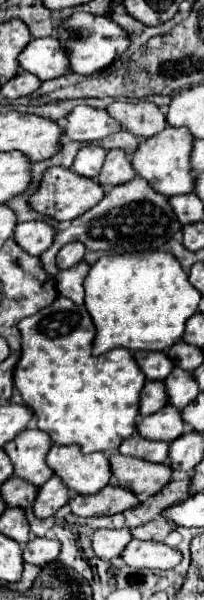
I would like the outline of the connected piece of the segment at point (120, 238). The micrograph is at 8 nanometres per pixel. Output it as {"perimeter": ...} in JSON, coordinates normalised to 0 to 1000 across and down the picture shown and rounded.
{"perimeter":[[[667,293],[657,300],[549,313],[520,330],[500,330],[500,337],[480,337],[392,363],[353,367],[324,383],[284,387],[255,413],[196,423],[196,433],[216,437],[216,450],[235,450],[235,457],[270,462],[294,452],[275,442],[284,417],[353,400],[402,403],[431,417],[510,417],[549,423],[725,420],[784,417],[882,380],[892,373],[873,370],[824,330],[804,323],[775,323],[696,293]]]}

